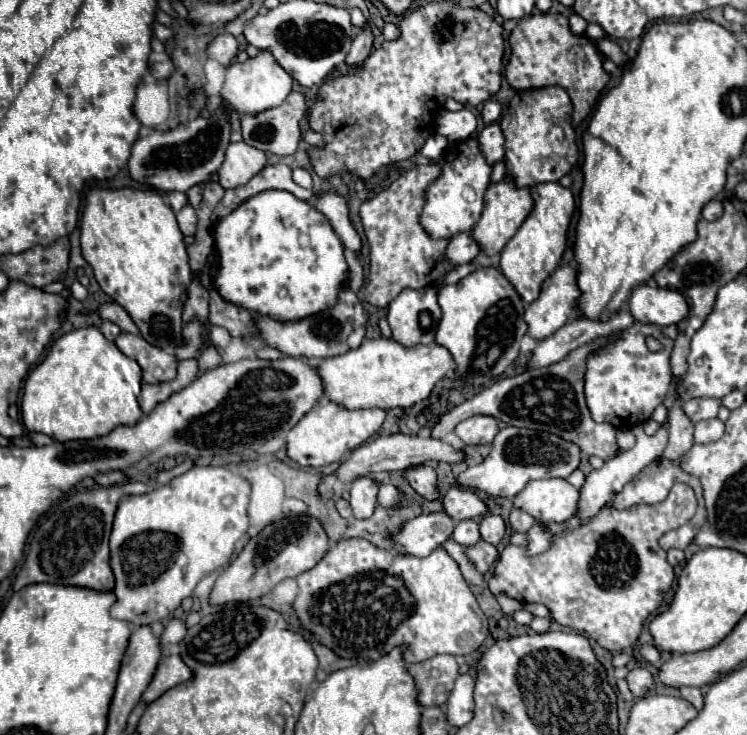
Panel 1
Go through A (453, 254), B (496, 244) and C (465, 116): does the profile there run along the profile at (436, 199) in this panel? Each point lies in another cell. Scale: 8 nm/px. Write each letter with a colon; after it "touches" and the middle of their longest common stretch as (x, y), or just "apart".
A: touches (460, 232)
B: touches (483, 207)
C: touches (461, 141)

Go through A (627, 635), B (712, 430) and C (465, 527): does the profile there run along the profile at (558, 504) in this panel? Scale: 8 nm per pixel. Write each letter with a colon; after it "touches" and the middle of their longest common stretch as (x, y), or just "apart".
A: touches (560, 522)
B: apart
C: apart

